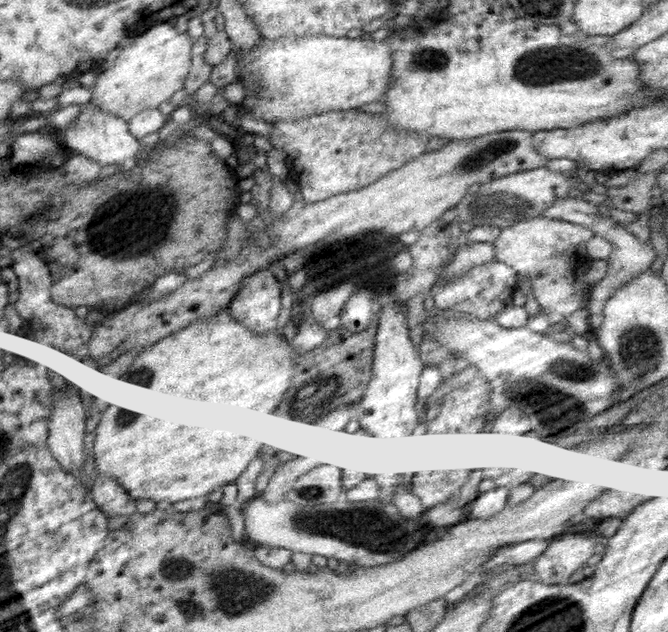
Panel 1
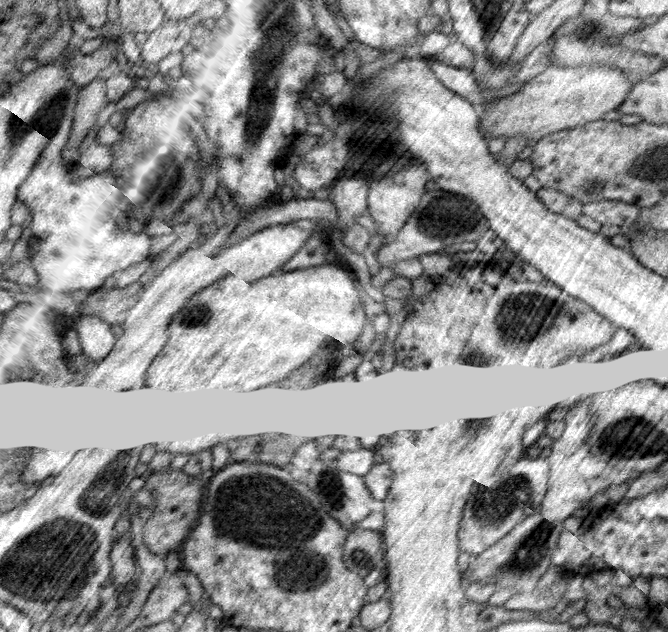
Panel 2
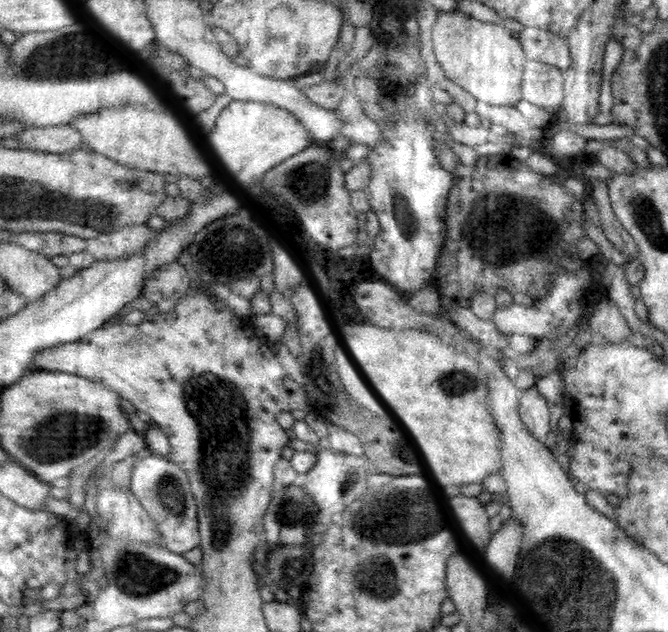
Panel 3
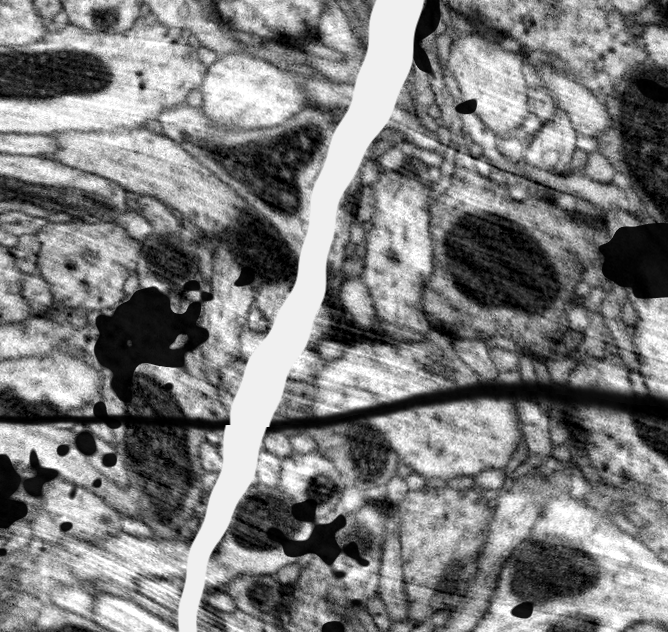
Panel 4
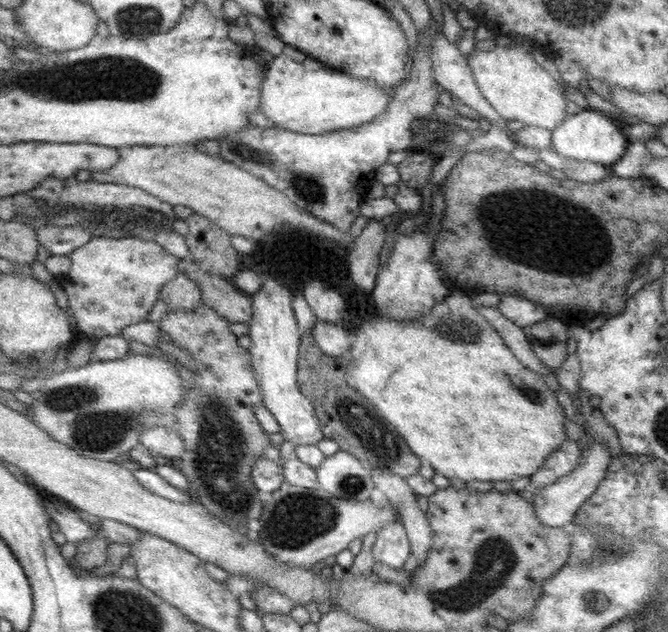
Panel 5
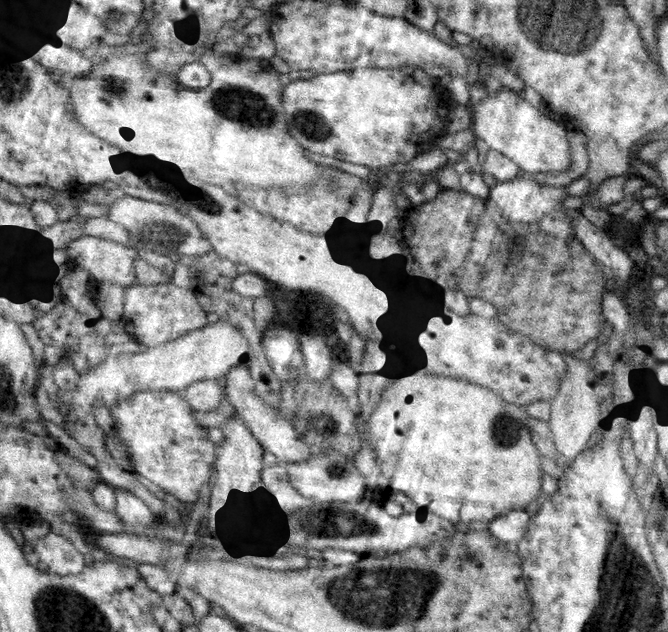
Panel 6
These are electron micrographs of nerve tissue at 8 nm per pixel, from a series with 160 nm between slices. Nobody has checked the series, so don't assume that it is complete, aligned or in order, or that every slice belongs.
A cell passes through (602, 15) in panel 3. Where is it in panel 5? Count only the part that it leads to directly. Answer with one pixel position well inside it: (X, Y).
(594, 136)

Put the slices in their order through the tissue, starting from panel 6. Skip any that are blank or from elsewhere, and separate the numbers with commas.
6, 1, 5, 4, 3, 2

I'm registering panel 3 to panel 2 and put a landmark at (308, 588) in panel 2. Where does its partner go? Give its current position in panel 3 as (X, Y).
(353, 590)

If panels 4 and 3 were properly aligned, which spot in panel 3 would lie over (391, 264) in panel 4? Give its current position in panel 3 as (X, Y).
(404, 244)

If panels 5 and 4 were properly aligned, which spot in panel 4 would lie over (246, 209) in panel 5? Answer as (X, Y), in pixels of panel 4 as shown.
(215, 211)

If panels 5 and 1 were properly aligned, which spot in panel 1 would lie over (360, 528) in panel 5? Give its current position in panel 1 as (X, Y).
(308, 539)

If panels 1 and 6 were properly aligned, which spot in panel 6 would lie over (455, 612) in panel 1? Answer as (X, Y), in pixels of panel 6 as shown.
(158, 604)

